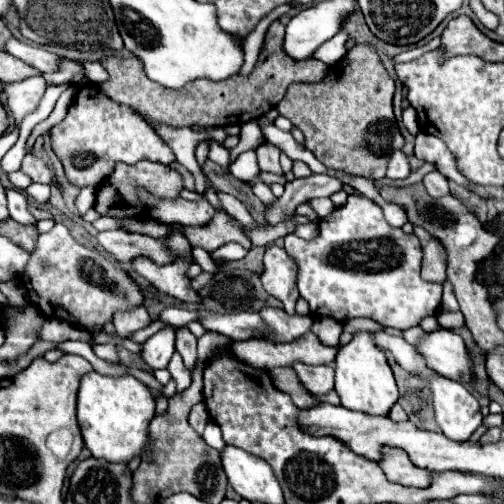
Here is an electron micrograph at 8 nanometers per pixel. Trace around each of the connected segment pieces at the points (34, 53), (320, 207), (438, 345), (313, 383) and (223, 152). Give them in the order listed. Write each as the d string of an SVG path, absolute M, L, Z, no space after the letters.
M8 38L4 50L8 54L16 56L18 60L22 60L24 64L40 70L40 72L56 70L58 62L60 62L60 56L52 54L46 46L30 46L30 44L24 44L24 42L16 40L16 38Z
M316 198L316 200L312 200L310 204L314 206L314 210L316 210L316 214L318 214L320 218L328 216L328 214L334 210L334 204L330 202L330 198Z
M452 330L426 332L414 348L434 372L466 384L472 382L472 356L466 350L464 340Z
M292 364L300 384L312 394L326 394L334 388L334 368L332 366L308 366L308 364Z
M208 142L208 146L210 146L208 158L210 158L212 162L218 162L222 168L228 168L228 150L222 148L222 146L216 144L216 142Z

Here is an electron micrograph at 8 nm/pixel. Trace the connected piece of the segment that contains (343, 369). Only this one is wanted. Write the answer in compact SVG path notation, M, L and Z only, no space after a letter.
M358 332L354 334L352 342L340 346L334 360L334 368L336 368L336 392L344 408L358 410L368 416L388 416L388 412L398 400L398 386L386 362L386 354L380 348L376 348L370 332Z

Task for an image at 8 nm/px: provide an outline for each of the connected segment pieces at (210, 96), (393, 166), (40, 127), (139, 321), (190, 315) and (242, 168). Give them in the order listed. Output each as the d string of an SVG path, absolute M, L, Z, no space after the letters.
M276 20L276 22L270 24L270 28L266 32L266 42L264 42L264 46L260 50L260 58L256 62L256 68L248 76L240 78L240 74L234 74L234 76L230 76L226 80L220 80L220 82L212 82L208 78L200 78L200 80L188 82L186 86L182 86L178 90L170 90L170 88L164 88L164 86L152 82L144 74L144 66L142 66L140 58L108 54L108 56L102 58L102 66L106 68L110 78L108 78L108 82L100 84L98 89L103 94L108 94L108 97L114 100L114 102L120 102L120 104L126 104L126 106L134 108L142 118L150 120L152 124L166 124L166 126L172 126L172 128L184 128L184 126L210 128L210 126L244 124L244 122L256 120L256 118L264 116L264 112L272 110L284 98L284 92L286 92L288 84L292 84L292 82L316 82L316 80L322 80L324 72L328 70L328 66L324 62L320 62L320 60L314 60L314 62L296 62L296 60L292 60L284 52L282 42L284 42L284 26L282 26L280 20Z
M400 150L392 152L390 162L388 162L388 172L386 172L386 176L392 178L392 180L398 180L398 178L406 178L408 174L410 174L410 164L408 164L406 154L400 152Z
M71 86L69 89L64 91L57 100L50 116L34 127L32 135L30 135L26 142L26 150L28 150L28 152L31 152L39 135L48 133L48 130L64 119L76 93L77 89L74 86Z
M136 308L136 312L120 312L120 316L116 316L114 320L114 326L116 326L116 334L122 338L122 340L128 340L132 338L132 334L136 330L142 330L150 324L150 314L146 308Z
M164 308L162 314L160 314L160 320L172 324L172 326L186 326L188 322L192 320L198 320L200 322L200 314L196 310L182 310L182 308Z
M248 150L238 156L238 160L230 166L230 174L250 186L254 186L254 172L256 172L256 154L254 150Z

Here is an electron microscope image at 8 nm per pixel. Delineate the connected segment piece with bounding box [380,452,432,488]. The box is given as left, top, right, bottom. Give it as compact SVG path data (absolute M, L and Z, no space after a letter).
M392 452L384 464L380 464L384 474L402 484L402 486L412 486L412 488L428 488L432 484L432 472L416 468L408 456L400 456L400 452Z

